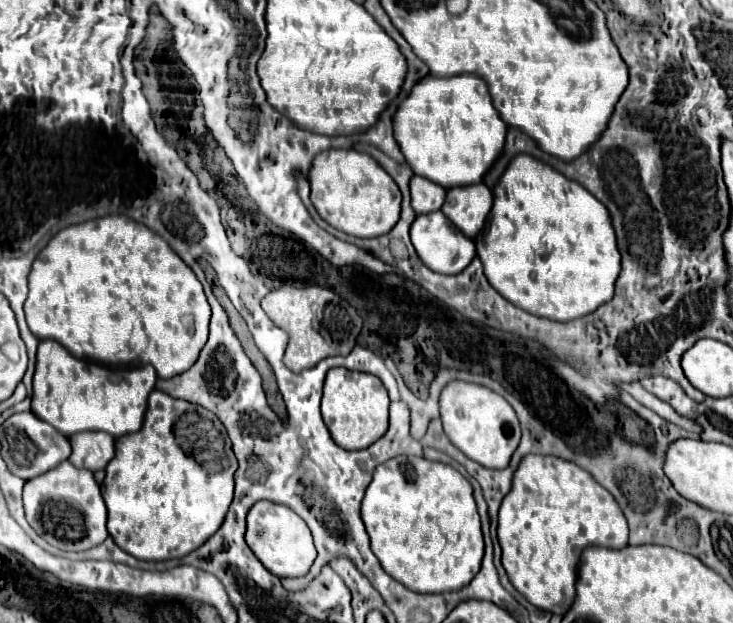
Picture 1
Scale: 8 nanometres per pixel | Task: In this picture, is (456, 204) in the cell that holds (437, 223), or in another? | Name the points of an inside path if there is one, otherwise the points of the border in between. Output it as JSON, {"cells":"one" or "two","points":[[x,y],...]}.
{"cells":"two","points":[[441,210],[457,229],[460,229],[469,239],[475,242]]}

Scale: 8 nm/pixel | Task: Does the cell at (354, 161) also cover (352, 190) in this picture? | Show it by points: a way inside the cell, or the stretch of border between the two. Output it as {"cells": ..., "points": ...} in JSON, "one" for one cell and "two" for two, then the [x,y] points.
{"cells":"one","points":[[350,176]]}

